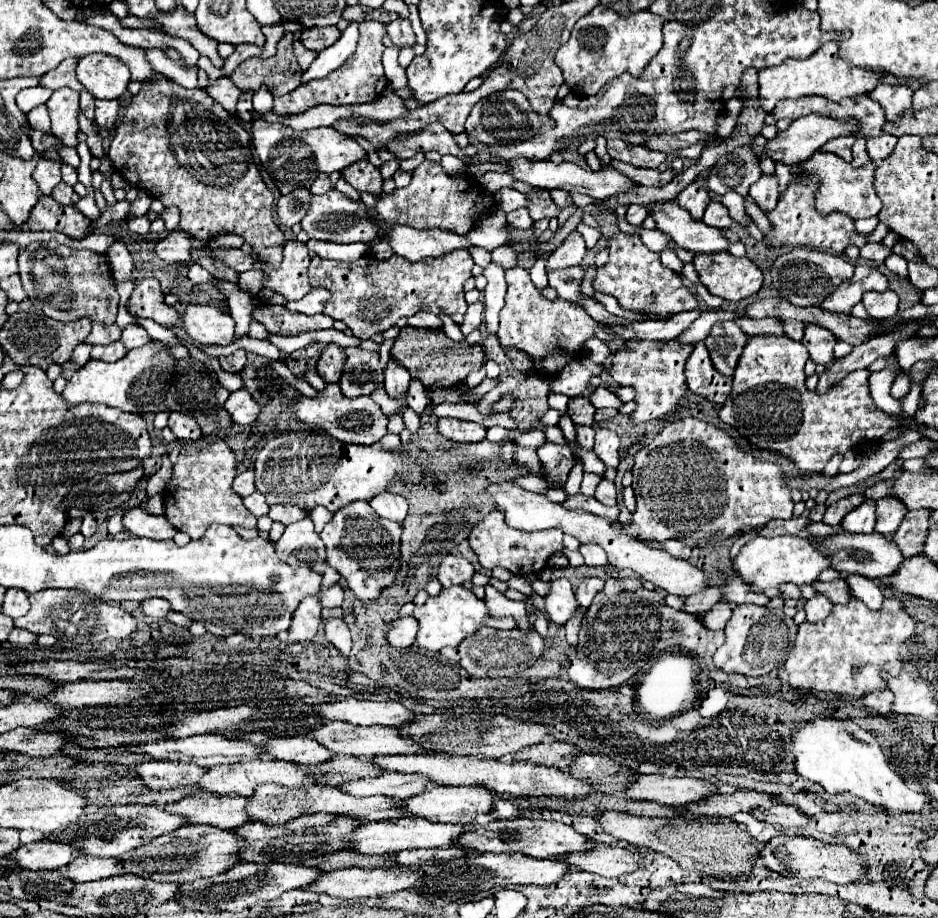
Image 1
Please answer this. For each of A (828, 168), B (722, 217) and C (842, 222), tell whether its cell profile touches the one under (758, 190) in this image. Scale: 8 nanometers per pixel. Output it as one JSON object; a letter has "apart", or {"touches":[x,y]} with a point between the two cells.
{"A":"apart","B":"apart","C":{"touches":[774,206]}}

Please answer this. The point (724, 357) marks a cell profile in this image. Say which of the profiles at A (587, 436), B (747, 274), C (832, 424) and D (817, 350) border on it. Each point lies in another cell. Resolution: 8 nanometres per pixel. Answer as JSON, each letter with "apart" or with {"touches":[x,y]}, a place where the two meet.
{"A":"apart","B":"apart","C":{"touches":[739,356]},"D":"apart"}

